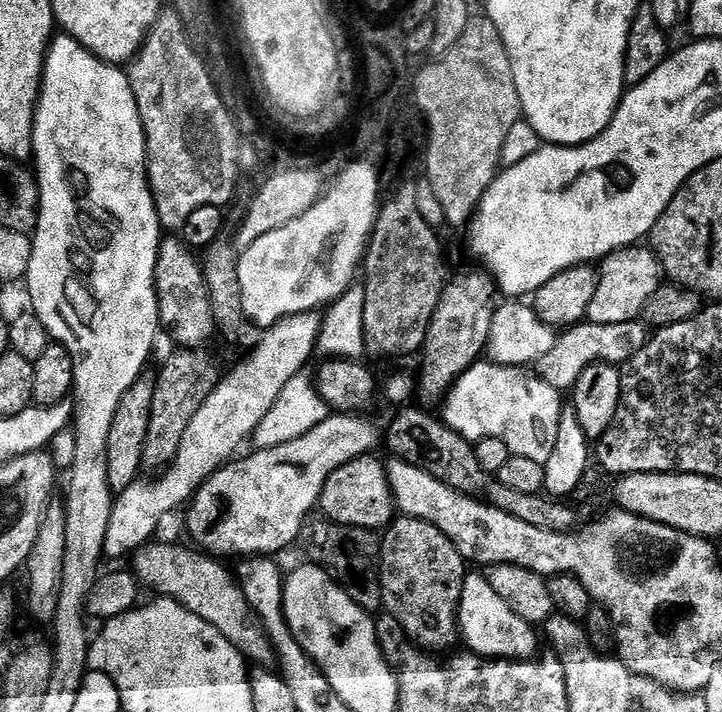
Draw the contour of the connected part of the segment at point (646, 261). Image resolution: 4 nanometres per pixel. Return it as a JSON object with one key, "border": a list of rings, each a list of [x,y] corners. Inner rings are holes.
{"border":[[[629,246],[611,252],[599,261],[594,300],[588,307],[587,319],[594,324],[640,320],[646,302],[650,302],[650,294],[654,294],[654,290],[658,290],[661,283],[662,269],[651,247]]]}

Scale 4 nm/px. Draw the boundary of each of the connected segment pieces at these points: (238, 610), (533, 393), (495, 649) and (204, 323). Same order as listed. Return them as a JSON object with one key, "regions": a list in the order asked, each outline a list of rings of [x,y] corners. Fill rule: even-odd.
{"regions":[[[[149,542],[137,548],[130,558],[132,562],[130,568],[137,581],[145,589],[153,588],[156,591],[153,593],[161,597],[177,600],[186,610],[198,614],[198,618],[213,624],[240,651],[245,661],[253,665],[260,664],[256,666],[275,665],[276,649],[264,631],[263,623],[253,612],[239,579],[233,573],[231,576],[220,565],[223,563],[219,559],[195,547],[183,548],[182,545],[180,542],[174,544]]],[[[479,360],[457,378],[452,389],[443,401],[442,419],[462,438],[473,444],[484,439],[496,439],[506,442],[512,455],[533,459],[534,462],[545,464],[554,452],[558,440],[558,427],[564,413],[562,406],[563,393],[539,376],[528,378],[528,370],[516,366],[500,366],[487,360]]],[[[469,571],[464,578],[462,598],[458,613],[458,628],[462,640],[469,644],[471,651],[481,658],[503,658],[505,660],[526,660],[537,655],[536,632],[533,625],[528,624],[498,594],[494,594],[494,586],[490,586],[487,575]]],[[[165,237],[160,244],[160,263],[156,268],[157,296],[160,298],[160,325],[185,349],[197,349],[212,334],[216,325],[211,314],[204,273],[195,253],[179,238]]]]}

